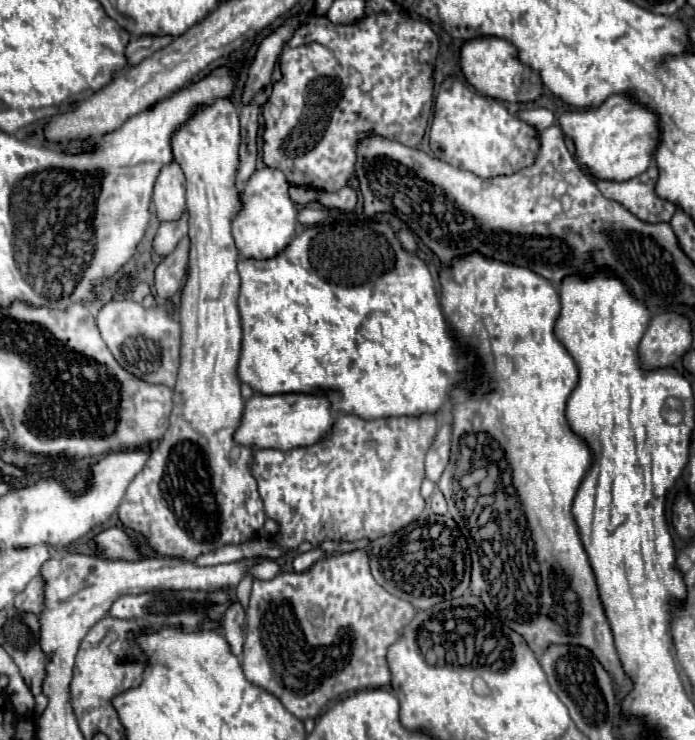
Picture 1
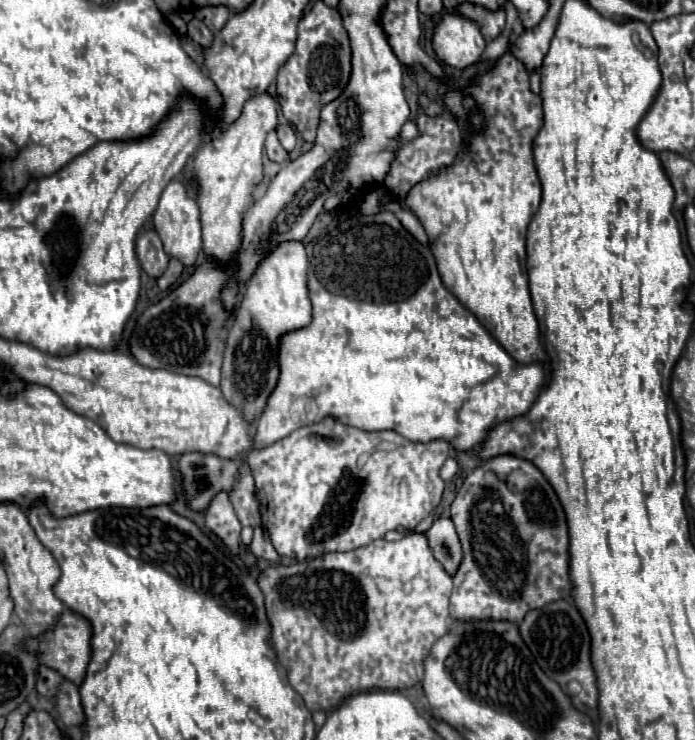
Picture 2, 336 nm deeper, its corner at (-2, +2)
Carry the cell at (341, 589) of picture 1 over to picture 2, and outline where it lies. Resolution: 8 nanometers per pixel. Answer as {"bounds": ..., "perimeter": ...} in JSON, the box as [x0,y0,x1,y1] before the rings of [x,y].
{"bounds":[257,534,453,712],"perimeter":[[[405,534],[397,542],[375,540],[375,542],[371,542],[367,546],[361,546],[353,552],[329,552],[325,556],[305,560],[305,562],[297,562],[297,564],[291,564],[291,566],[267,566],[259,574],[257,584],[259,584],[259,588],[265,596],[265,610],[267,610],[267,618],[269,618],[269,624],[271,624],[271,638],[269,638],[271,648],[275,650],[279,664],[287,670],[289,684],[293,686],[295,692],[301,694],[309,712],[317,712],[317,710],[329,712],[343,698],[347,698],[351,694],[357,694],[357,692],[371,690],[371,688],[379,688],[379,690],[411,688],[413,684],[417,684],[421,680],[421,672],[423,672],[421,660],[425,658],[425,652],[429,652],[433,642],[437,638],[441,638],[449,630],[449,624],[451,624],[449,596],[451,596],[451,590],[453,590],[453,580],[441,568],[441,564],[437,564],[437,560],[433,560],[423,534]]]}

